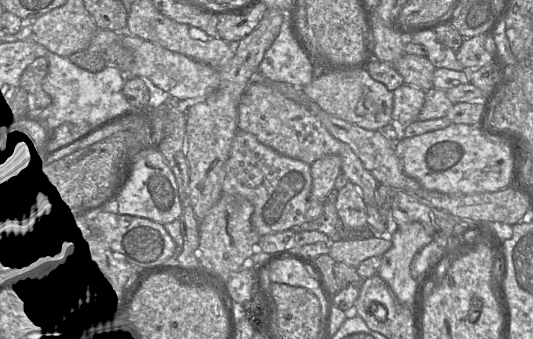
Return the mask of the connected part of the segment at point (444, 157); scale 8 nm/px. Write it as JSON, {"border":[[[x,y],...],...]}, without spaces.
{"border":[[[452,123],[444,129],[396,141],[394,150],[408,176],[426,189],[445,194],[500,191],[508,187],[511,177],[509,145],[497,138],[486,138],[476,125]]]}

